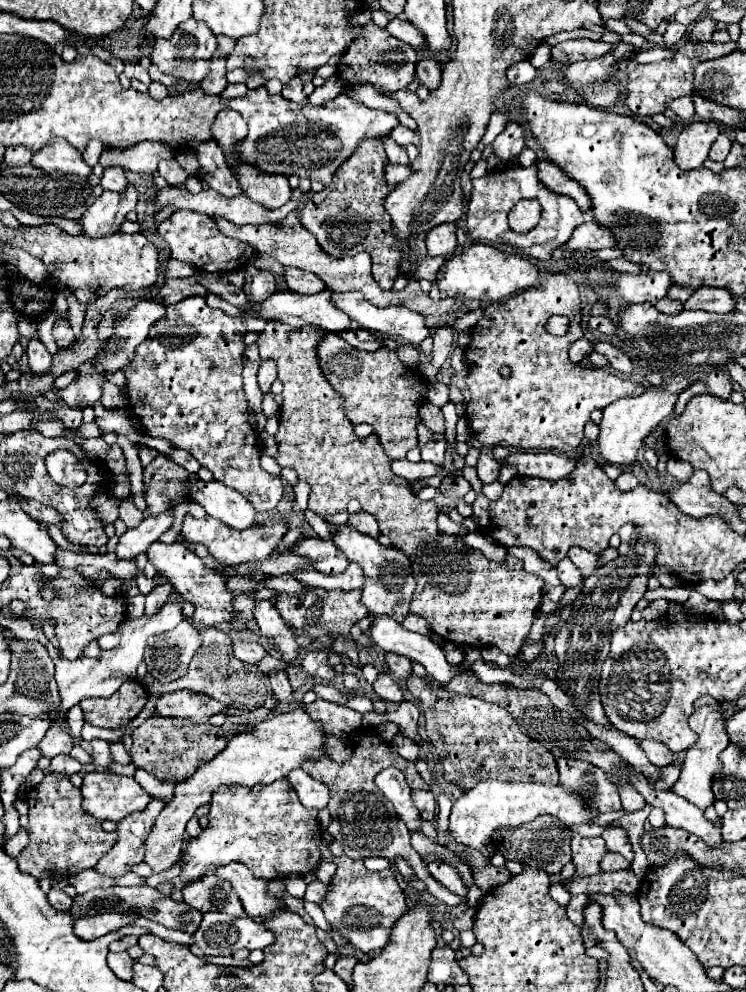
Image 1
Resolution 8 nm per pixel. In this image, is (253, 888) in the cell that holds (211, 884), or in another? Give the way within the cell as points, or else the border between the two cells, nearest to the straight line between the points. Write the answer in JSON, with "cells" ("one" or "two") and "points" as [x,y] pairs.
{"cells":"two","points":[[214,872],[222,879],[229,881],[229,884],[231,884],[232,889],[236,892],[244,906],[245,916]]}

